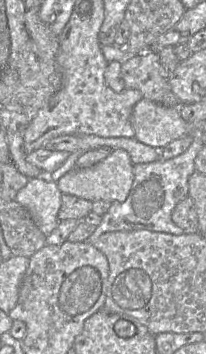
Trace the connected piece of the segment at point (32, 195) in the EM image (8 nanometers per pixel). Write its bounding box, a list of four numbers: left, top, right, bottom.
[16,176,62,237]

